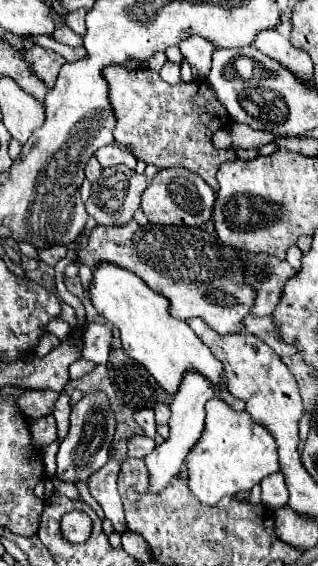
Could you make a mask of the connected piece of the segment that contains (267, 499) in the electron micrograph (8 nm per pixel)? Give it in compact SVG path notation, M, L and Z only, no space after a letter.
M280 472L264 478L260 482L260 486L262 486L262 504L264 506L276 510L276 508L288 504L288 488L286 488L284 476Z

